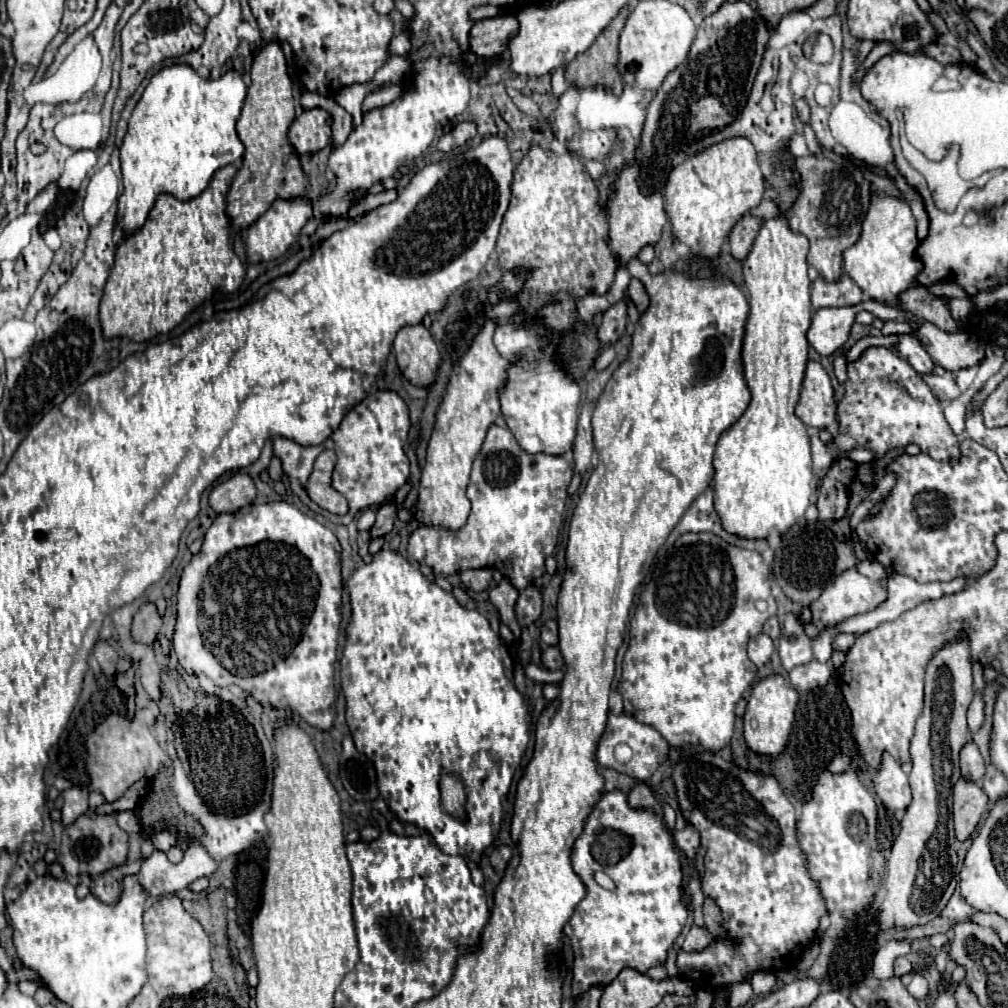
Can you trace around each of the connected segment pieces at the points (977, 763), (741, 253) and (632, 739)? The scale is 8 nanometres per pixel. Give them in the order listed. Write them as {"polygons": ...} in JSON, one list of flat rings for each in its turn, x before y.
{"polygons":[[[968,742,962,752,960,752,960,768,962,768,962,778,970,782,980,782,982,776,986,774,986,764,982,754,978,752,978,746,974,742]],[[744,216,730,232,728,244,732,250,732,256,736,260,744,260,754,244,754,238,758,236,758,230,762,226,762,220,756,216]],[[622,712,622,714,608,714,608,726,604,730,604,736,600,738,598,750,596,750,596,760,600,766,614,768,618,772,626,772,628,776,636,780,650,780,652,774,658,770,660,760,664,760,670,752,670,744,662,738,662,734,648,726,640,724,634,716]]]}

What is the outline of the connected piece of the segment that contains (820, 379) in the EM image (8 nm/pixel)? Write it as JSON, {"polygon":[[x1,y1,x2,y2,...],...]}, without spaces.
{"polygon":[[808,362,796,416,812,428,824,430,836,422,836,400,828,372,820,362]]}

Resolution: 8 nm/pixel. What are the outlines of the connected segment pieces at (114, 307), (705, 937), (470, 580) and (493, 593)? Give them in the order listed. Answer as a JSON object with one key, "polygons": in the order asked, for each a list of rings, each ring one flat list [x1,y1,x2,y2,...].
{"polygons":[[[232,164,220,168,214,174,210,186,188,202,182,202,170,194,162,194,156,200,156,206,152,208,142,230,118,246,116,262,104,288,104,298,100,302,100,322,106,340,126,336,134,342,146,342,156,334,176,328,184,316,200,306,206,298,210,298,218,286,224,288,228,282,234,282,236,286,242,284,244,266,238,260,236,268,236,254,232,250,232,220,226,214,226,194,230,190,234,174,236,166]],[[692,926,690,928,690,932,686,934,686,940,684,940,684,946,682,946,682,950,684,952,694,952,694,950,704,950,708,944,712,942,712,936,710,936,710,932,706,930,706,928,702,928,702,926]],[[468,568,460,572,460,578,462,578,462,584,472,592,482,592,490,586,492,568]],[[502,578,500,584,496,584,494,588,490,588,490,602,496,606,496,610,500,612,500,620,512,630,516,642,520,640,520,626,516,622,514,616,514,604,518,600,518,590,510,584,510,580]]]}

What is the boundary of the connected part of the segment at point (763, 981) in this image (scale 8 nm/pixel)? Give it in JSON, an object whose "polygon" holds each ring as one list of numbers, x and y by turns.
{"polygon":[[761,970,754,973,750,982,752,982,752,988,754,988,755,994,768,994,770,990,767,990,767,988,772,988,778,980,776,980,776,976,771,971]]}

